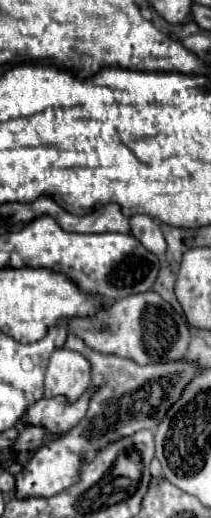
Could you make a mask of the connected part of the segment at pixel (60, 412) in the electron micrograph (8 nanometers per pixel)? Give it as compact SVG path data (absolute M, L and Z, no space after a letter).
M89 391L83 393L81 399L75 401L73 405L69 405L65 397L39 399L25 411L23 423L43 427L49 435L65 435L85 417L87 405L89 405Z

